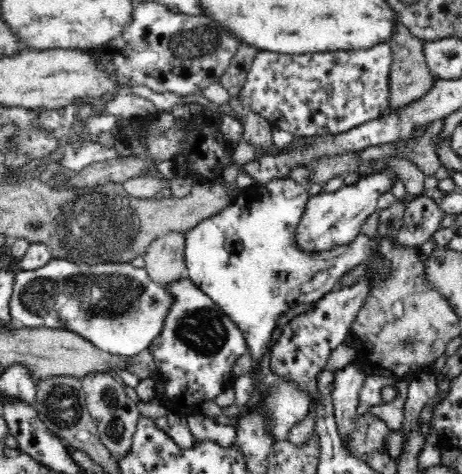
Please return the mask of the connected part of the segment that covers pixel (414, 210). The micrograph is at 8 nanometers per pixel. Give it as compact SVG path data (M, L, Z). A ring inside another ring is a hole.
M424 193L424 197L414 197L412 201L406 201L406 213L404 213L404 225L394 237L398 245L402 247L416 247L420 249L434 233L438 233L438 227L442 223L444 211L432 199Z

